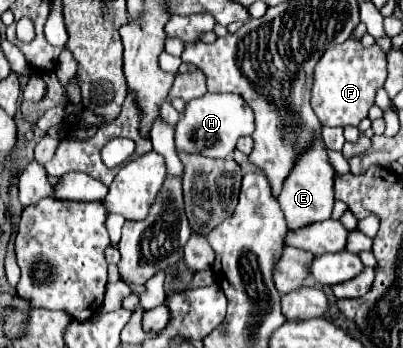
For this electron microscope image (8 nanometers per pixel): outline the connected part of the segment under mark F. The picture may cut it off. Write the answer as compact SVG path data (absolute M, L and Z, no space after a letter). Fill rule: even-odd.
M353 36L343 44L331 46L319 66L315 68L315 82L311 90L311 106L321 126L359 126L367 118L367 110L375 104L375 92L387 78L387 60L381 48L375 44L363 48Z

